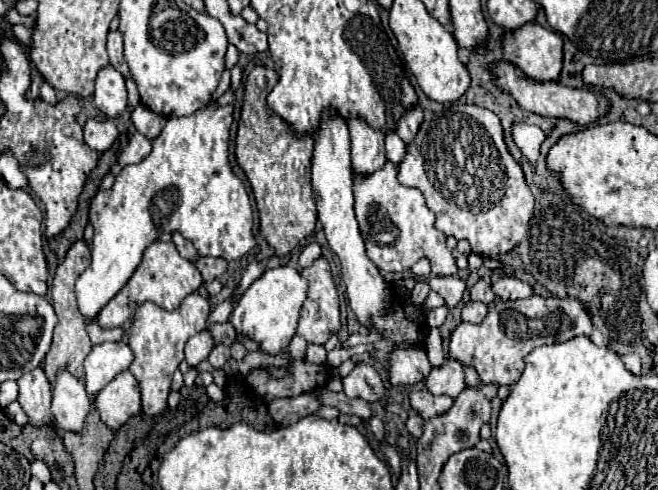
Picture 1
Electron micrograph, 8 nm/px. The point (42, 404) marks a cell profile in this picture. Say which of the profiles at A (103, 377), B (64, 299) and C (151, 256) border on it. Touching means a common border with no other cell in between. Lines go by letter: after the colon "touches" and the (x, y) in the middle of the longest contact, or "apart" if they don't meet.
A: apart
B: touches (45, 374)
C: apart

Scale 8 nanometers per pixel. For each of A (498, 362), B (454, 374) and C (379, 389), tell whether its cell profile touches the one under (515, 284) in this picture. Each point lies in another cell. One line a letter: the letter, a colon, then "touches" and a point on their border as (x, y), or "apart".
A: touches (515, 299)
B: apart
C: apart

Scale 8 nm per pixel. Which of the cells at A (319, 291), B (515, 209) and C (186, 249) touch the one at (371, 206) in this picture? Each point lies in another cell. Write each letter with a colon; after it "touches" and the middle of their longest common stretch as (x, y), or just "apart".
A: apart
B: touches (424, 199)
C: apart

